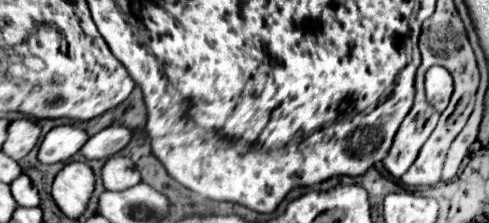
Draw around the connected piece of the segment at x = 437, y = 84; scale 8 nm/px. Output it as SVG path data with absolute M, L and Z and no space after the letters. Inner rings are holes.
M432 66L426 72L426 98L428 98L428 102L438 112L444 112L450 102L452 92L454 92L454 80L452 80L450 72L440 66Z

